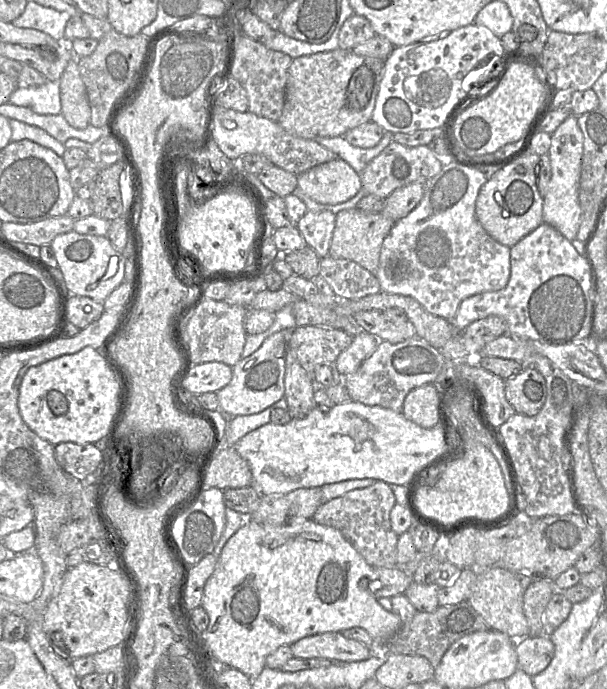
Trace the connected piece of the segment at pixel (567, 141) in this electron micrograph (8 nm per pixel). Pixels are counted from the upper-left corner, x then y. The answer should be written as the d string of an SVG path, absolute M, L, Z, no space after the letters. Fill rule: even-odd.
M569 116L551 135L549 157L552 176L544 196L543 221L558 230L566 239L573 241L581 223L579 189L581 182L584 136L577 123L578 116Z

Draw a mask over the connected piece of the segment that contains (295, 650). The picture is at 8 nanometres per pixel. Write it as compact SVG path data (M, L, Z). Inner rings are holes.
M326 632L304 637L290 645L294 657L297 658L324 658L346 662L360 661L371 656L371 649L353 639L348 639L341 632Z

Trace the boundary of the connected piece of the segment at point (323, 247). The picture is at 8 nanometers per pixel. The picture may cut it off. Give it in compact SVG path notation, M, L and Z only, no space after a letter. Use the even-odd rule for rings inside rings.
M308 210L296 223L305 244L313 248L320 258L329 256L335 225L336 214L328 210Z

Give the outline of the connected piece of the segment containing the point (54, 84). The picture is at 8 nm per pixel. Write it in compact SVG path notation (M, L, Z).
M46 81L38 87L18 86L8 103L30 108L40 115L61 113L59 81Z

